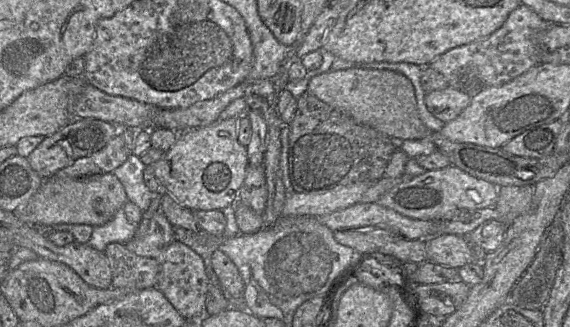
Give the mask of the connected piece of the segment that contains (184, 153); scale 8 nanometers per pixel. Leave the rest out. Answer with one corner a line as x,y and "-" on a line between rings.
238,118
178,132
173,146
151,164
161,189
191,210
222,210
238,202
248,167
246,146
237,139

